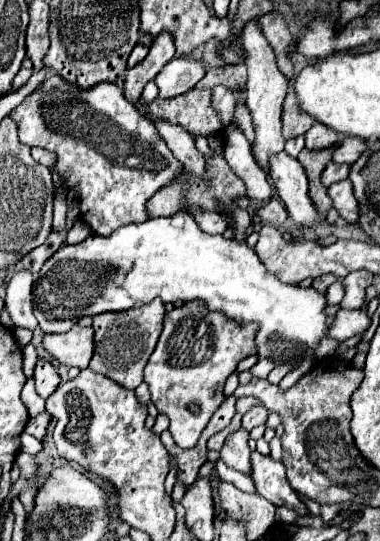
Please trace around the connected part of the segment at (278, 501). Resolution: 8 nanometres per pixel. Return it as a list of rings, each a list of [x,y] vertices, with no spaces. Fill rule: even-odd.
[[[252,452],[252,466],[254,466],[252,480],[256,484],[258,494],[262,494],[274,506],[296,508],[298,512],[302,512],[302,516],[308,514],[306,506],[298,500],[296,492],[292,490],[290,482],[286,480],[282,462],[276,462],[276,460],[272,460],[272,456],[264,456],[260,452]]]

